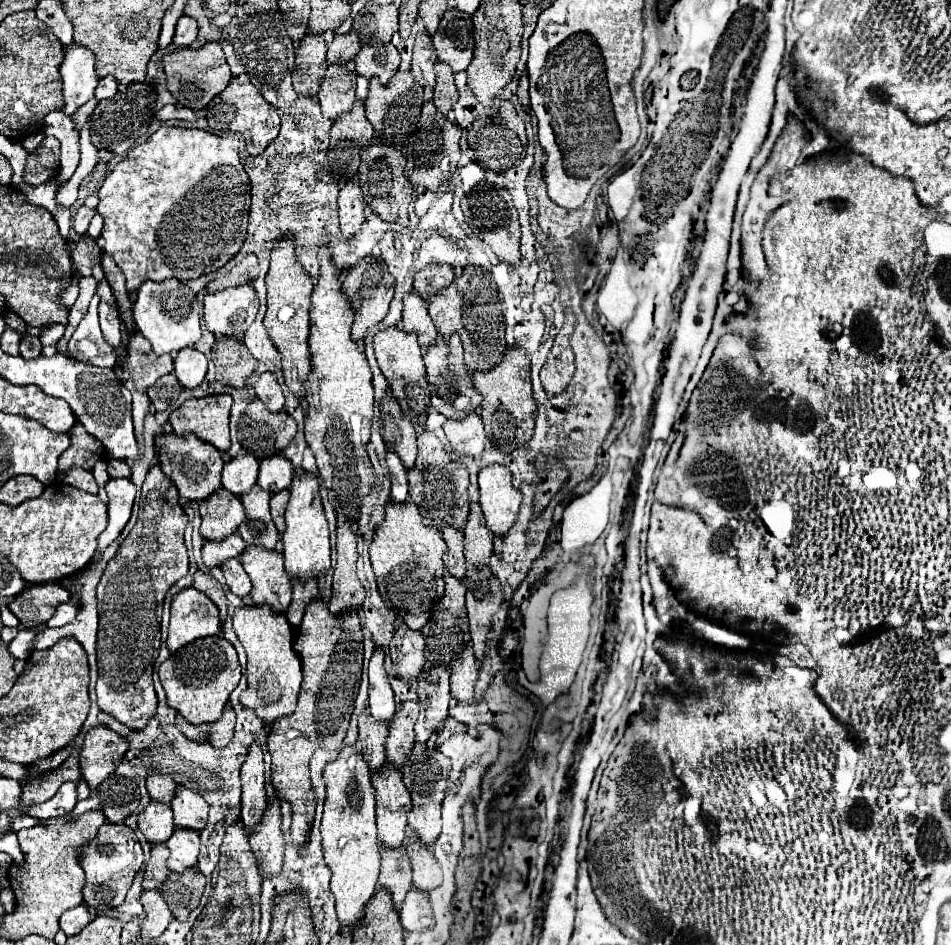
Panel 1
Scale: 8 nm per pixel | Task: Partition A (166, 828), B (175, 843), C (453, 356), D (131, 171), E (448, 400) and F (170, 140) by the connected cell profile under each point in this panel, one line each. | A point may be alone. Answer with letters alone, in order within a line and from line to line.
A
B
C E
D F

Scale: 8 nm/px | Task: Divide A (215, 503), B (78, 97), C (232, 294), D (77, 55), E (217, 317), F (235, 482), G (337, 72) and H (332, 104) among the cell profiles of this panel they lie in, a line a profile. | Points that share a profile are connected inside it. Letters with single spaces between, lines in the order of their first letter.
A
B D
C E
F
G H

